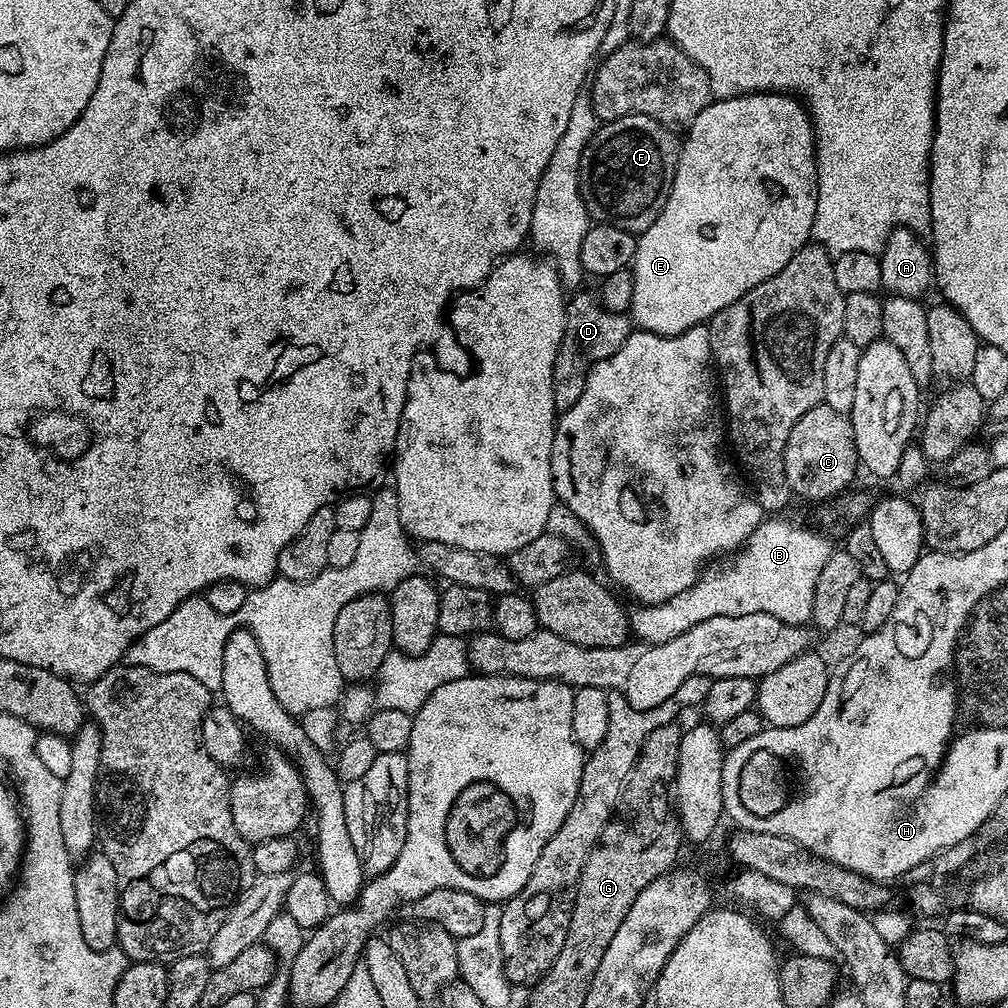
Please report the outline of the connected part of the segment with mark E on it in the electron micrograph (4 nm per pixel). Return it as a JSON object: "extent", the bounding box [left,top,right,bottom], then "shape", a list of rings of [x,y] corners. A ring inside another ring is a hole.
{"extent":[630,92,818,336],"shape":[[[747,92],[744,96],[731,96],[725,100],[713,99],[711,104],[694,118],[694,122],[686,130],[680,149],[680,161],[674,174],[674,182],[670,190],[670,198],[666,198],[666,206],[662,206],[662,214],[654,218],[647,230],[639,233],[636,242],[636,253],[630,265],[634,278],[634,302],[630,309],[631,319],[637,329],[653,332],[659,336],[677,336],[690,326],[698,326],[711,320],[714,314],[726,310],[742,294],[754,290],[766,278],[778,274],[798,250],[809,243],[814,214],[818,210],[818,170],[816,169],[816,133],[812,130],[812,118],[808,109],[797,97],[783,92]]]}

